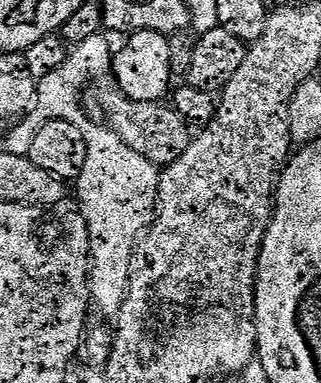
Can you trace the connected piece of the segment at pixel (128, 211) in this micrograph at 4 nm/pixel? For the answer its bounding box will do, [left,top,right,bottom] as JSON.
[75,145,161,316]

